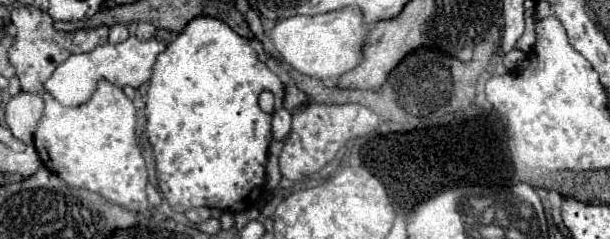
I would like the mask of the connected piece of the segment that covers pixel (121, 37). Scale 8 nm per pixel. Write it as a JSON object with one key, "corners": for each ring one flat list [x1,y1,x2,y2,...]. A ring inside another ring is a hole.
{"corners":[[114,25,110,27,110,43,120,43,120,41,126,41,130,37,130,31,126,25]]}

